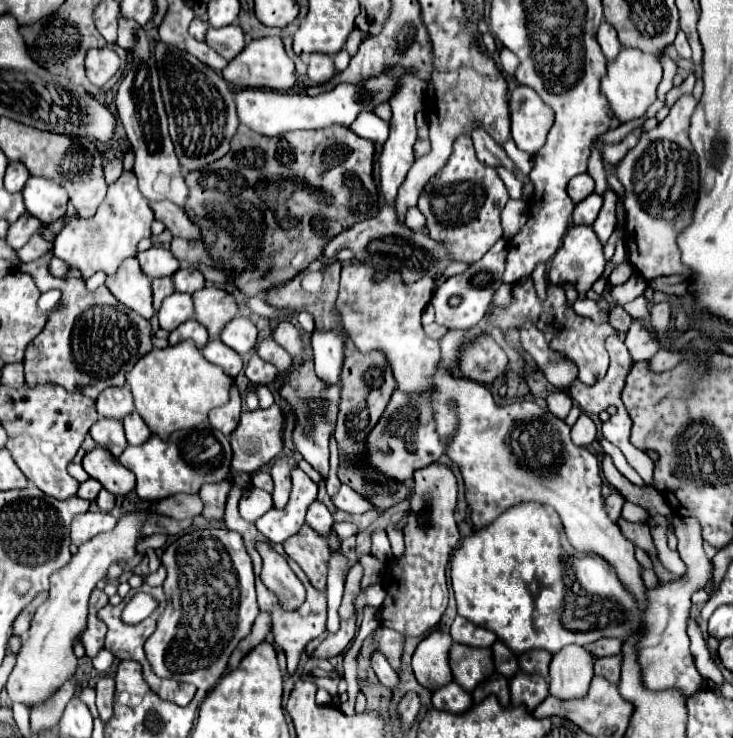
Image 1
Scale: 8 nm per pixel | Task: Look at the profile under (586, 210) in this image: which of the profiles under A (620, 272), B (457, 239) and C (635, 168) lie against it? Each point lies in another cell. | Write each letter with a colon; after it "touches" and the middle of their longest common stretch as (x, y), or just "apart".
A: apart
B: apart
C: apart

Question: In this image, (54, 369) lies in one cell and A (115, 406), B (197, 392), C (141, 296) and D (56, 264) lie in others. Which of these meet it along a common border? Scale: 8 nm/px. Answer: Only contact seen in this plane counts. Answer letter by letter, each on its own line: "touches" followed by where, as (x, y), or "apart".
A: touches (109, 387)
B: touches (134, 364)
C: touches (124, 304)
D: touches (50, 272)

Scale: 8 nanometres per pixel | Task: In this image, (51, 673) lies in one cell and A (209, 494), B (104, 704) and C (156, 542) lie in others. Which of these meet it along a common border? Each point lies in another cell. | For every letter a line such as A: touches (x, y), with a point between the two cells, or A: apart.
A: touches (203, 504)
B: apart
C: touches (137, 545)

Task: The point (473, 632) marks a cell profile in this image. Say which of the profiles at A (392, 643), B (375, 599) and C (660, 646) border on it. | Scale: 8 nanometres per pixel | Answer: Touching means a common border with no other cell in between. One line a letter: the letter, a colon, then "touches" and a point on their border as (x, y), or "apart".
A: apart
B: apart
C: touches (479, 625)

